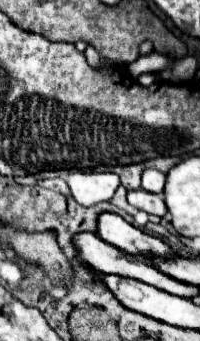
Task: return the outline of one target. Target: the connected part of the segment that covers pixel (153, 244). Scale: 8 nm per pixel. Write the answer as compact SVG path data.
M102 213L98 217L96 235L104 239L106 243L118 247L124 253L130 255L164 255L170 257L168 245L164 245L160 239L140 231L138 227L130 225L116 213Z

